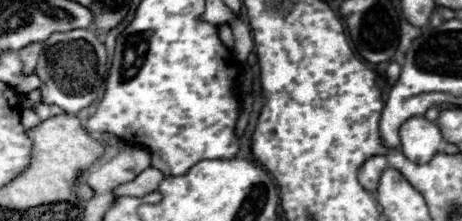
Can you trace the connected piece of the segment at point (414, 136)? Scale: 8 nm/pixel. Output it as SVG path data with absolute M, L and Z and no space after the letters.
M414 116L400 126L400 142L402 150L406 148L404 154L408 160L424 164L440 150L442 134L436 122L430 122L424 116Z

